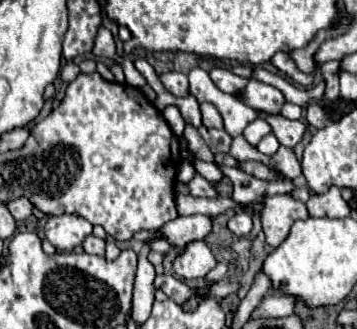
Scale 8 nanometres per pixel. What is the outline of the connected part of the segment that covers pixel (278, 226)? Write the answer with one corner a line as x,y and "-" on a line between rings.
291,193
267,197
263,201
263,211
261,211
261,223
263,223
267,243
273,247
281,245
289,235
291,225
297,219
307,219
307,217
309,213
305,203
295,199

